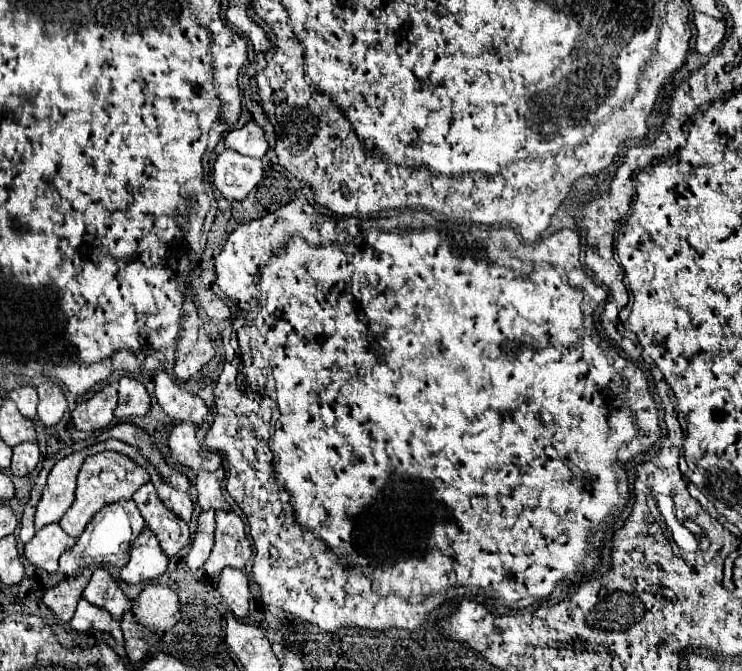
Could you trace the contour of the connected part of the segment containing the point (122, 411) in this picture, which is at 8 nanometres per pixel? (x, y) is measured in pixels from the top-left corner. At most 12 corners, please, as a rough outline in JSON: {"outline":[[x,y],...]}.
{"outline":[[119,380],[117,420],[145,416],[149,394],[141,382]]}

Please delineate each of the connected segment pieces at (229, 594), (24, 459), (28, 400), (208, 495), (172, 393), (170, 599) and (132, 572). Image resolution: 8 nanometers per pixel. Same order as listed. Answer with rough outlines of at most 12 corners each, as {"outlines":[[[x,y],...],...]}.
{"outlines":[[[225,568],[219,592],[237,618],[247,616],[251,594],[245,572]],[[37,442],[13,448],[11,474],[27,476],[39,462]],[[21,386],[9,392],[25,418],[37,416],[37,390]],[[223,468],[197,472],[201,510],[229,510],[221,492]],[[167,372],[155,376],[155,398],[177,422],[201,424],[209,412],[199,396]],[[147,584],[131,612],[151,632],[179,622],[177,594]],[[145,528],[121,568],[125,584],[155,580],[167,570],[155,534]]]}

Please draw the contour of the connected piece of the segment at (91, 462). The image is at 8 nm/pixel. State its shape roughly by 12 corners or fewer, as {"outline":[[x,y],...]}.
{"outline":[[119,452],[83,462],[59,526],[79,538],[103,506],[129,500],[149,474]]}

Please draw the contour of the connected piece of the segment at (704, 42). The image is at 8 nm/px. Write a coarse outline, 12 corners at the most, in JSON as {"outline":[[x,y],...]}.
{"outline":[[693,14],[695,50],[705,56],[725,36],[725,22]]}

